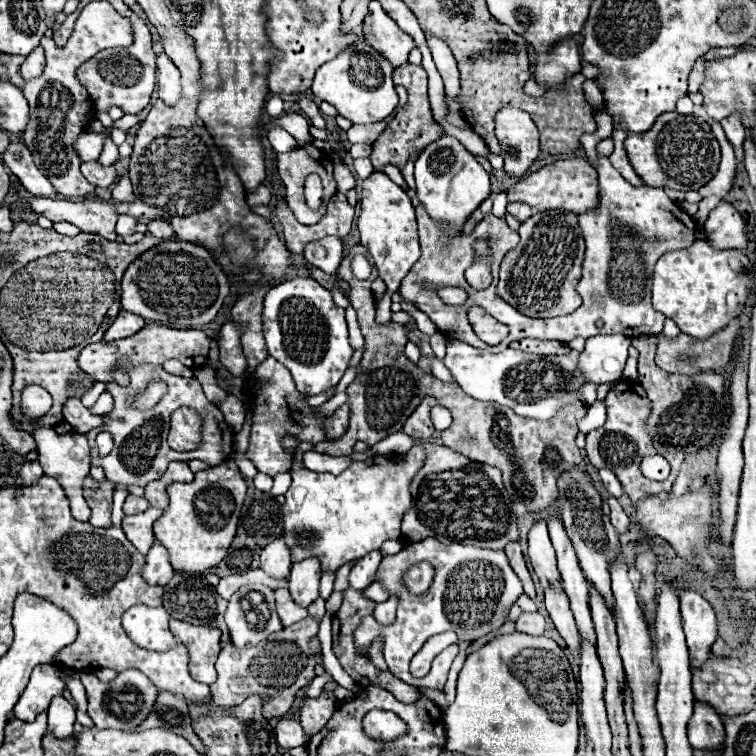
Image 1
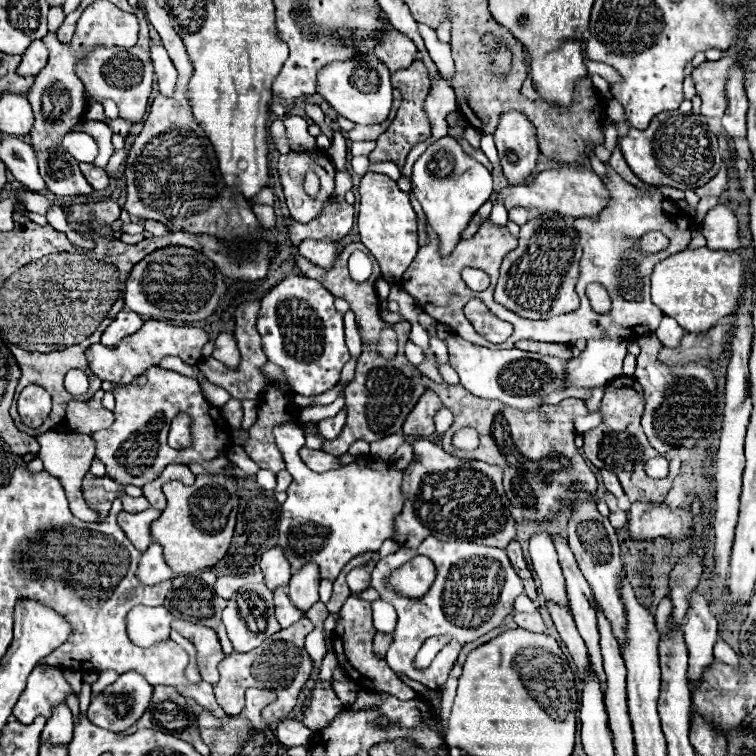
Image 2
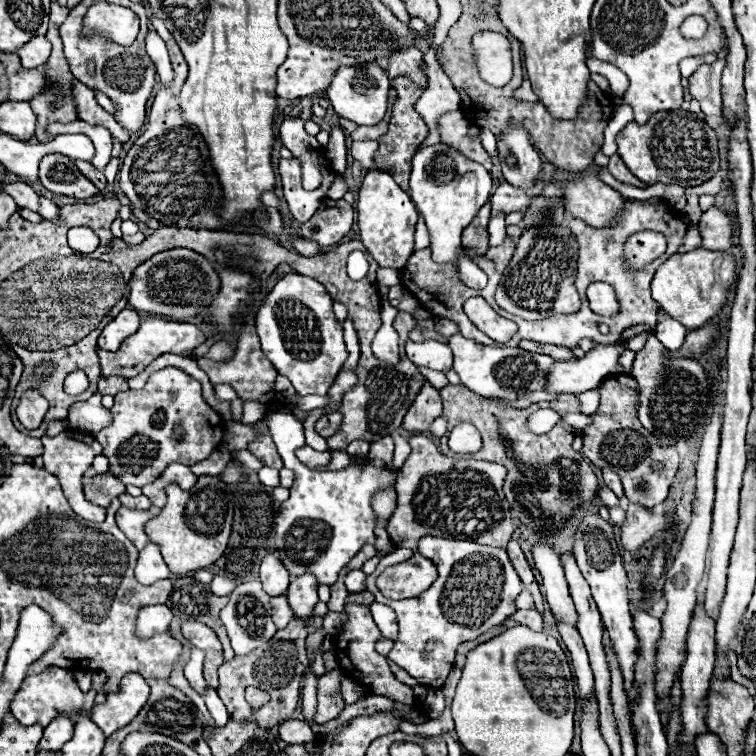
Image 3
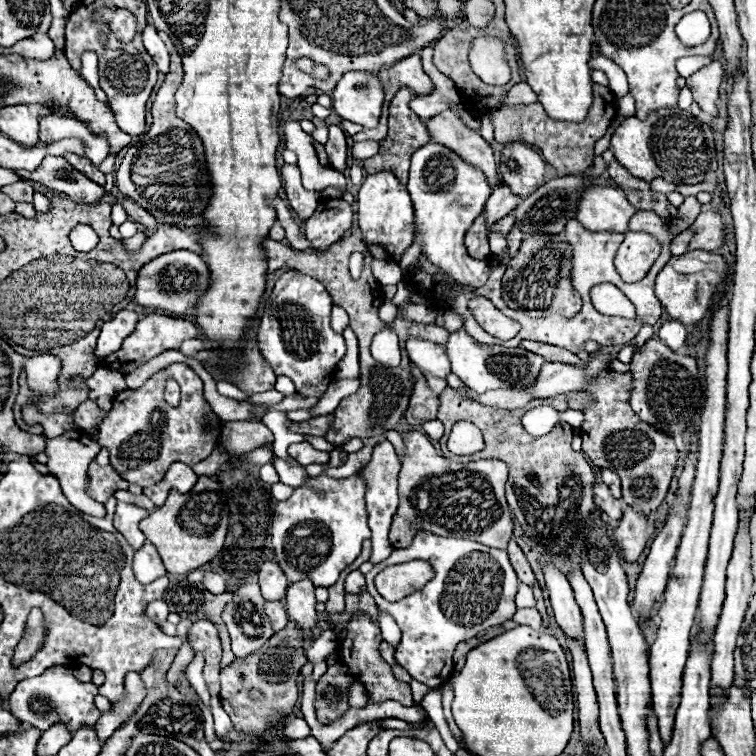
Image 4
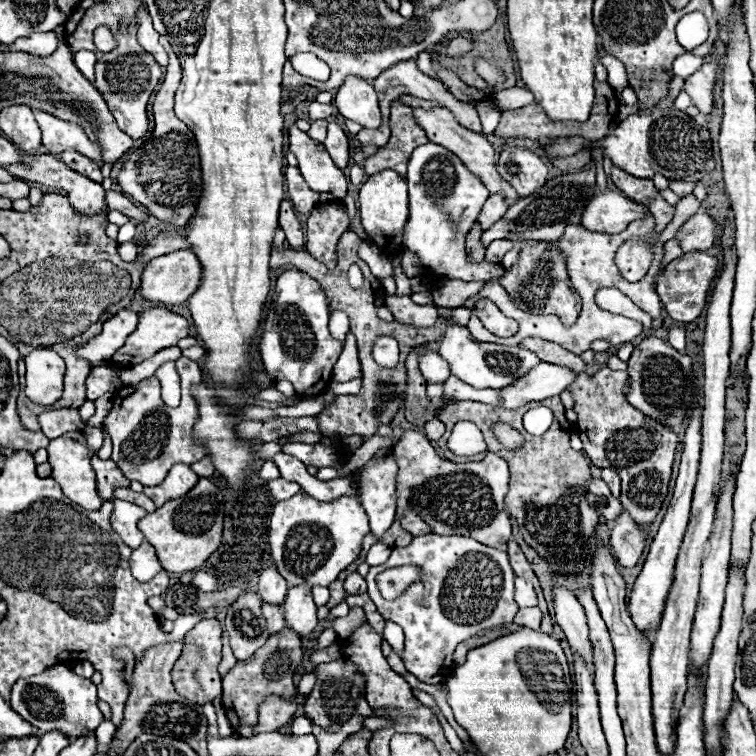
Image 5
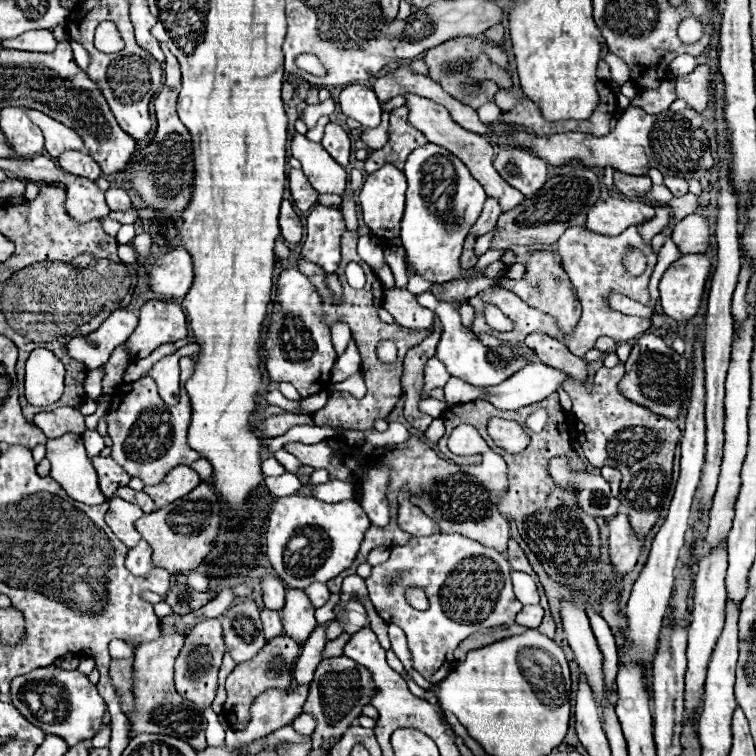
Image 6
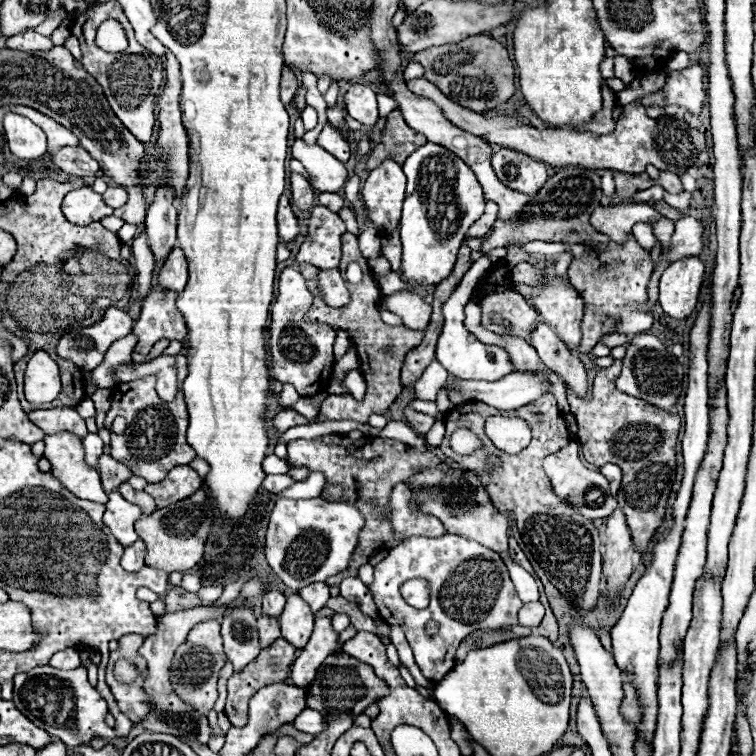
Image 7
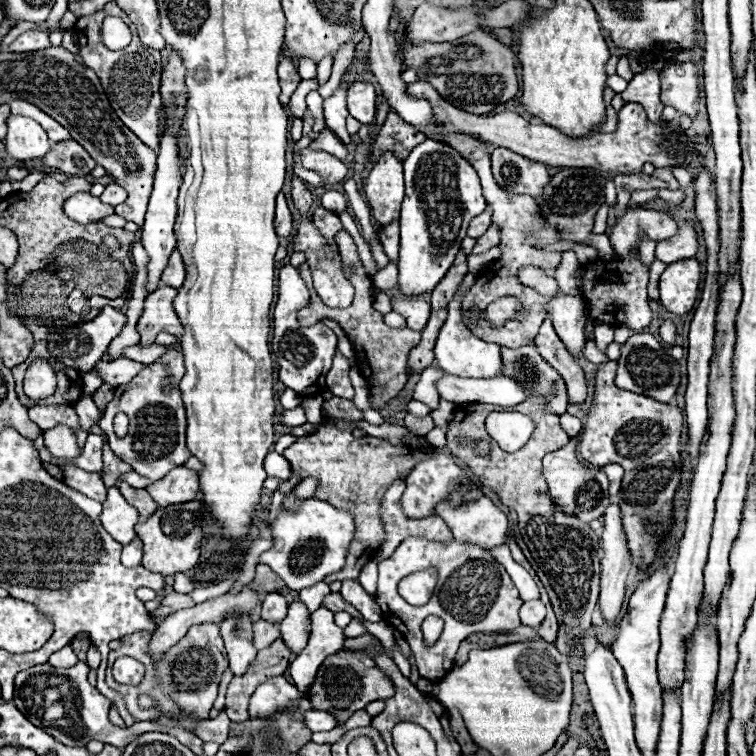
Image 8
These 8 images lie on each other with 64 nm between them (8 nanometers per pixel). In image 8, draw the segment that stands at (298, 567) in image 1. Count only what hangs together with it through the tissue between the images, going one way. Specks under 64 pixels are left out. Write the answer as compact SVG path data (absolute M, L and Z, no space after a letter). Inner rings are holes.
M300 600L290 602L286 618L280 622L280 632L282 632L282 640L288 644L288 648L294 654L302 652L304 644L308 642L310 628L312 624L310 624L310 612L306 604Z

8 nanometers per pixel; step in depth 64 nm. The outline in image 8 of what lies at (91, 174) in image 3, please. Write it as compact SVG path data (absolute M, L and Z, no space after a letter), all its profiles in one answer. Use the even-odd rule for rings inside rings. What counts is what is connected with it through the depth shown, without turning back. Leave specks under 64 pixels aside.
M74 140L72 142L60 142L44 158L26 160L23 164L26 168L31 169L36 162L52 166L52 168L58 168L60 172L72 174L72 176L86 176L96 168L96 162Z

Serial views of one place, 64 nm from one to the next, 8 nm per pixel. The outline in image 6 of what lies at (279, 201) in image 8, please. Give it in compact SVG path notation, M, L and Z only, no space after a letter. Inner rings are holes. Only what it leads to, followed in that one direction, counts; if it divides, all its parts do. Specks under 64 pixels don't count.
M284 200L282 208L280 208L280 232L282 232L286 242L298 244L302 240L300 218L296 216L296 212L294 212L294 208L292 208L292 204L288 200Z

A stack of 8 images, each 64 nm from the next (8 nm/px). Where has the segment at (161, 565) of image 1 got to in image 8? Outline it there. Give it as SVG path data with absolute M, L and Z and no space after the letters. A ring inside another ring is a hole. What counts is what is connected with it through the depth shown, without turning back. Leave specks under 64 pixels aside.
M134 538L130 544L124 546L122 550L122 564L126 568L136 568L142 564L142 542Z

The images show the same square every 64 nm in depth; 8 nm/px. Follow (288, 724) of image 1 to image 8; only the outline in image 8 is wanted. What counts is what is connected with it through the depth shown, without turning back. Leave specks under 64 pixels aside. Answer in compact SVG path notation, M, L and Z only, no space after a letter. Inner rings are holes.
M308 710L304 714L304 724L306 728L310 728L312 732L326 732L332 730L336 726L336 720L332 714L328 712L320 712L320 710Z

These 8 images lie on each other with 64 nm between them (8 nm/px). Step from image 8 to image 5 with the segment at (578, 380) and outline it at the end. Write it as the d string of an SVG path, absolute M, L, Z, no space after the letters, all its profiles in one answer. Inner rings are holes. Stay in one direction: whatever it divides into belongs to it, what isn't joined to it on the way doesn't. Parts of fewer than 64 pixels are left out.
M526 338L526 340L522 340L522 348L536 352L536 356L540 356L540 360L548 360L550 364L560 364L560 366L572 368L574 372L582 372L586 368L586 362L582 362L576 354L572 354L566 348L562 348L554 342L548 342L548 340Z

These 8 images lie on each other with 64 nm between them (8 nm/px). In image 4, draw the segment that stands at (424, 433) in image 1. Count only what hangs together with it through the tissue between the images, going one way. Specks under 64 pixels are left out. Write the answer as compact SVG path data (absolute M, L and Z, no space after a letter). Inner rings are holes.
M412 366L412 374L416 376L416 386L412 390L412 398L404 418L410 426L422 426L424 422L434 420L438 416L440 402L438 402L438 396L434 396L434 392L428 388L426 378L416 366Z

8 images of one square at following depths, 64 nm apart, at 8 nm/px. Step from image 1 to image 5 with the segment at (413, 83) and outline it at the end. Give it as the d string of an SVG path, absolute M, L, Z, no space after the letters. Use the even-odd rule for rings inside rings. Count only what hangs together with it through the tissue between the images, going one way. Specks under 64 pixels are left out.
M394 100L390 106L390 130L392 136L388 144L364 162L364 170L368 176L390 168L396 170L402 178L406 178L408 158L412 150L428 142L426 132L416 124L412 116L412 108L402 104L400 100Z

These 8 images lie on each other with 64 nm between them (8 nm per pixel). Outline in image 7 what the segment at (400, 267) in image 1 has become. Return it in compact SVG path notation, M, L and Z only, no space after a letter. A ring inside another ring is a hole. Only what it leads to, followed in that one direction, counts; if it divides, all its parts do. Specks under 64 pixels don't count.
M384 160L370 172L362 188L362 202L368 220L380 232L390 232L400 226L406 176L394 160Z

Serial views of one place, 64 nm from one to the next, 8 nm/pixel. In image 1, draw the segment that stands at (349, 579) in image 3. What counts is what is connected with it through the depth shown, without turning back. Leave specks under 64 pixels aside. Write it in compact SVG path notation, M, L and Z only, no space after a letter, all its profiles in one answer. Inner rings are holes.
M372 550L366 556L362 556L360 560L356 560L356 564L352 566L350 572L350 586L356 590L366 590L374 580L376 580L376 568L382 560L380 550Z

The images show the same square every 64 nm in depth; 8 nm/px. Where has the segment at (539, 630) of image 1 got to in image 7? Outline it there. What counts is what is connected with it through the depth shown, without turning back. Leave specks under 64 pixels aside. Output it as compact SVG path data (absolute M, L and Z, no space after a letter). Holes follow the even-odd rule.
M528 602L518 612L518 624L526 628L536 628L544 618L544 606L540 602Z

